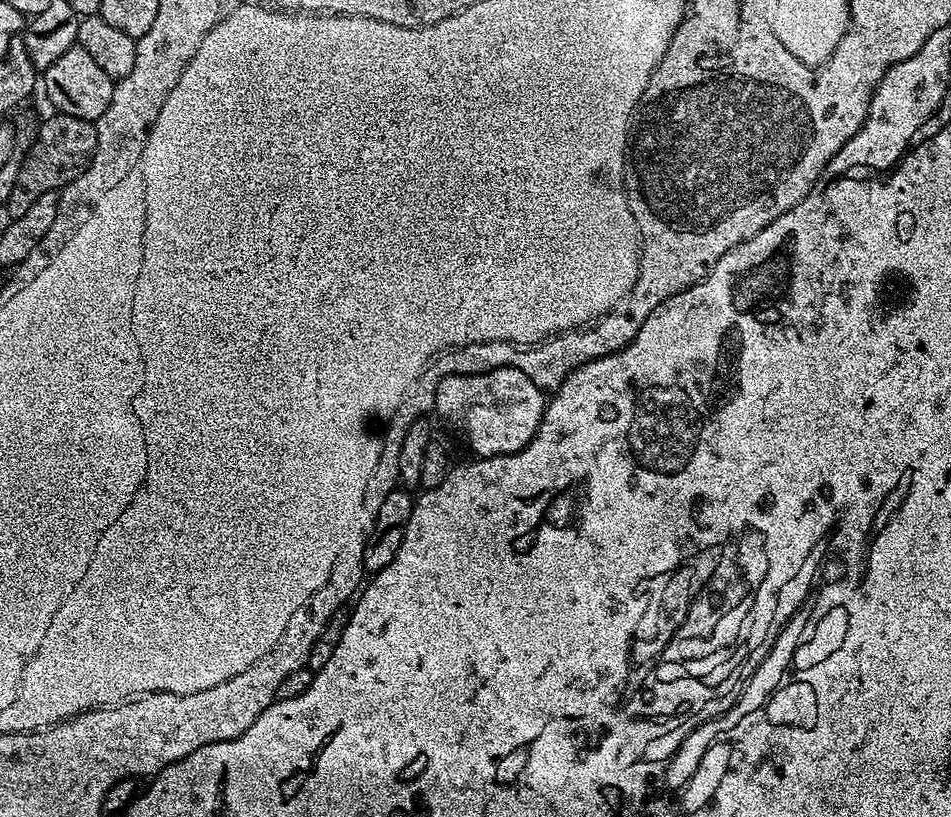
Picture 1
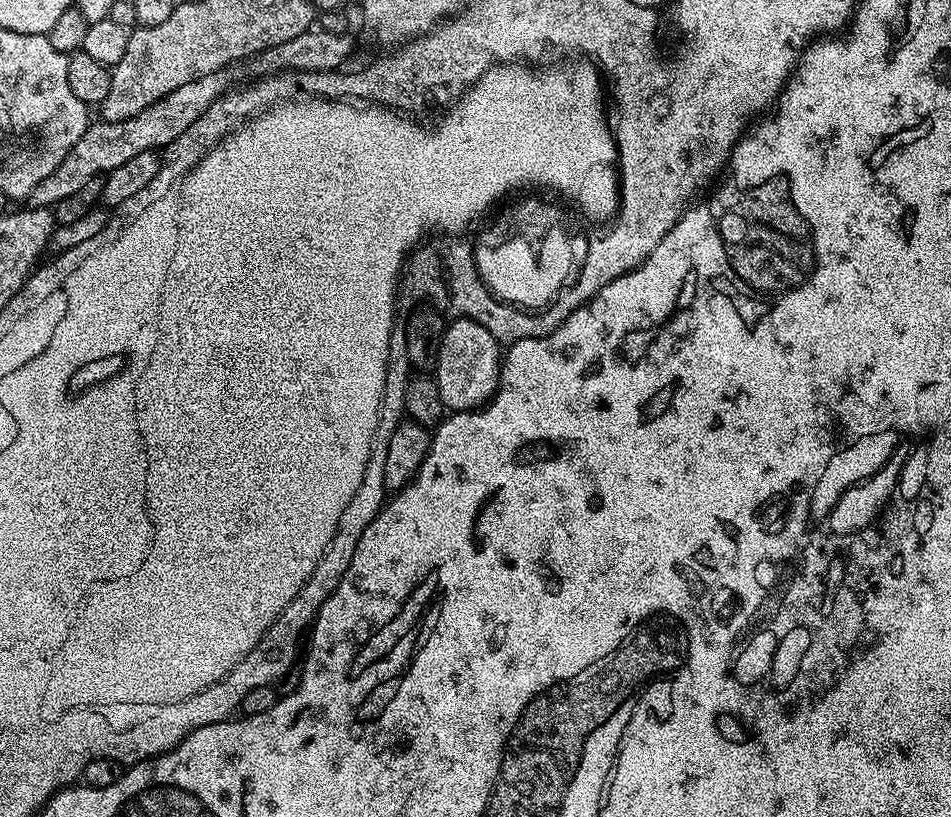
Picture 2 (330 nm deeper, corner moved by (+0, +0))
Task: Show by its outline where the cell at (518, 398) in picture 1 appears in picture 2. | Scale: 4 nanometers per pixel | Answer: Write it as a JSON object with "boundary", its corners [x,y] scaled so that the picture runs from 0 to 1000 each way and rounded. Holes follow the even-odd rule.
{"boundary":[[[479,389],[468,400],[463,411],[463,427],[458,435],[456,464],[461,482],[472,506],[495,504],[497,499],[507,499],[516,490],[526,470],[526,448],[528,426],[507,399],[497,392]]]}

